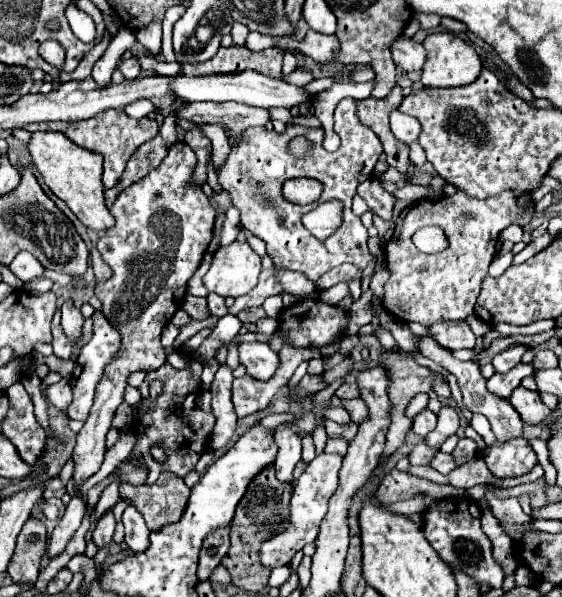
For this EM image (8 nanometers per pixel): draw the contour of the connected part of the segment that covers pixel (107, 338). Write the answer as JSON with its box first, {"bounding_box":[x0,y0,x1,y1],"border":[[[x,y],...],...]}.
{"bounding_box":[68,312,121,420],"border":[[[94,312],[92,316],[94,320],[94,336],[92,340],[82,348],[82,354],[74,366],[74,372],[72,372],[72,380],[70,380],[70,386],[74,390],[74,400],[68,408],[68,416],[72,420],[86,420],[88,414],[90,414],[90,408],[92,408],[92,402],[94,402],[94,390],[96,390],[96,384],[100,381],[105,366],[111,362],[111,360],[117,355],[120,350],[121,336],[119,332],[108,324],[108,320],[104,318],[102,312]]]}

